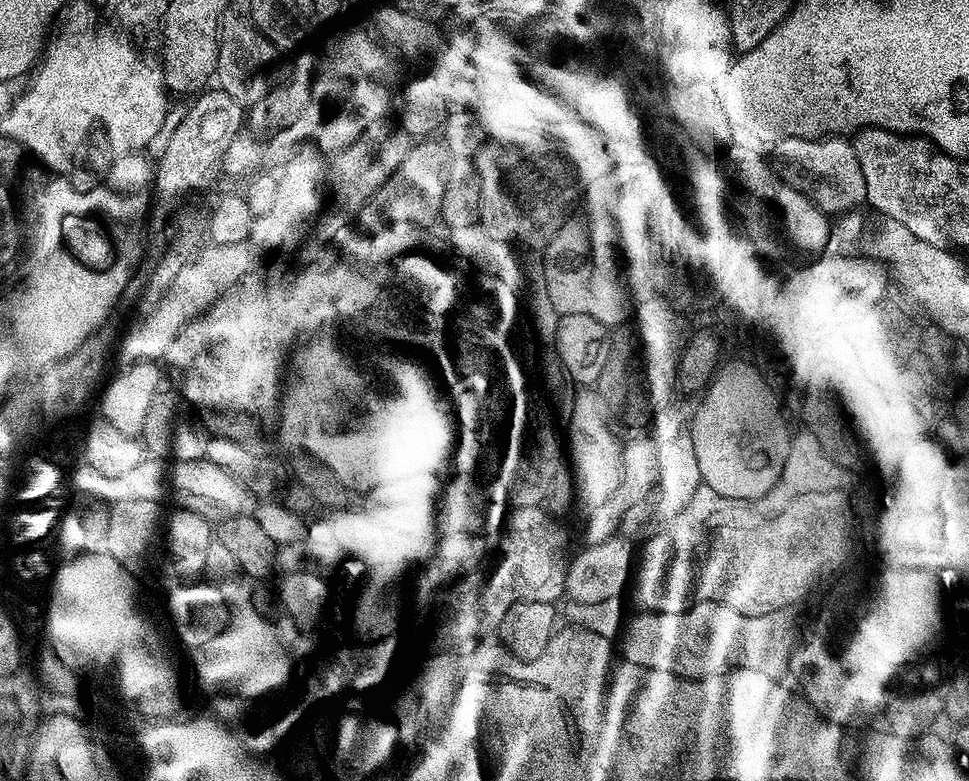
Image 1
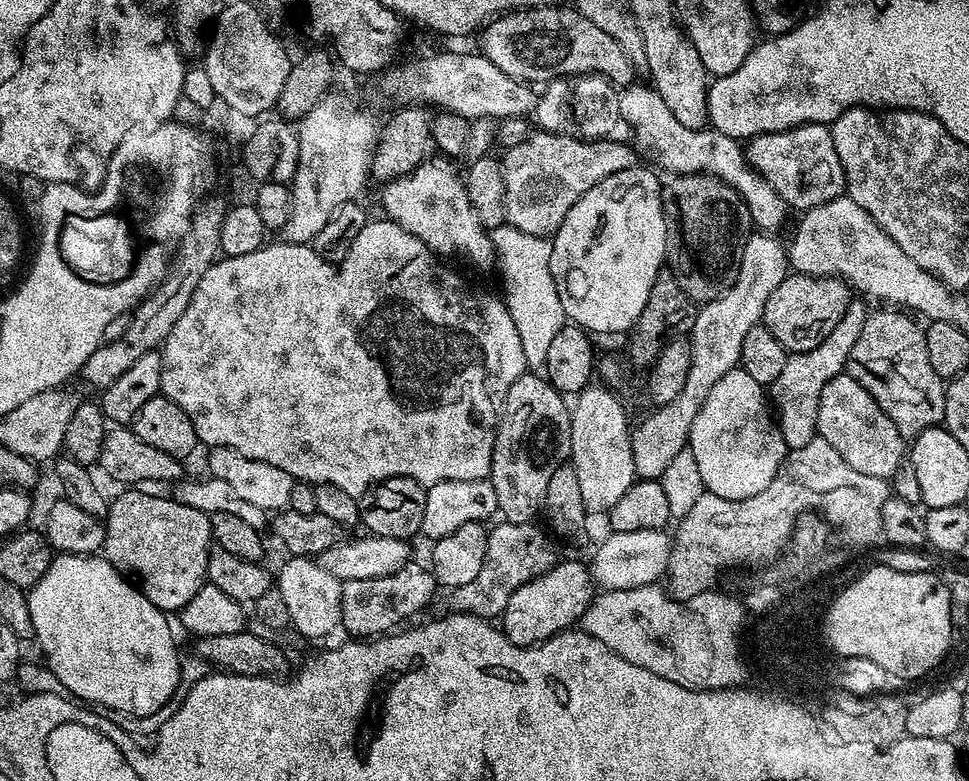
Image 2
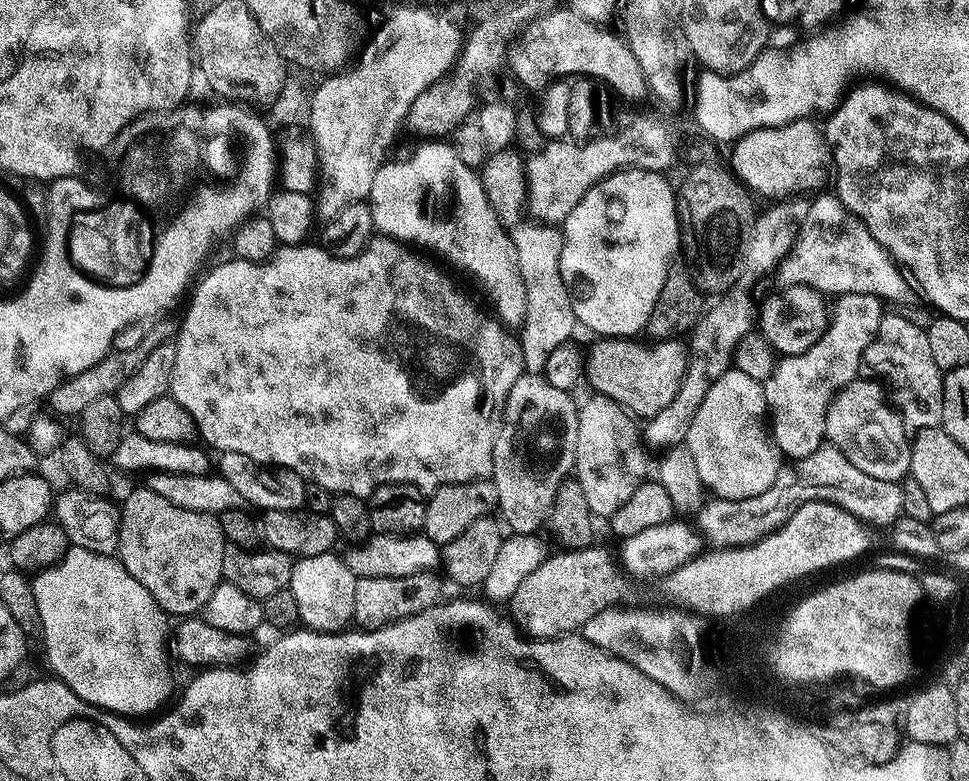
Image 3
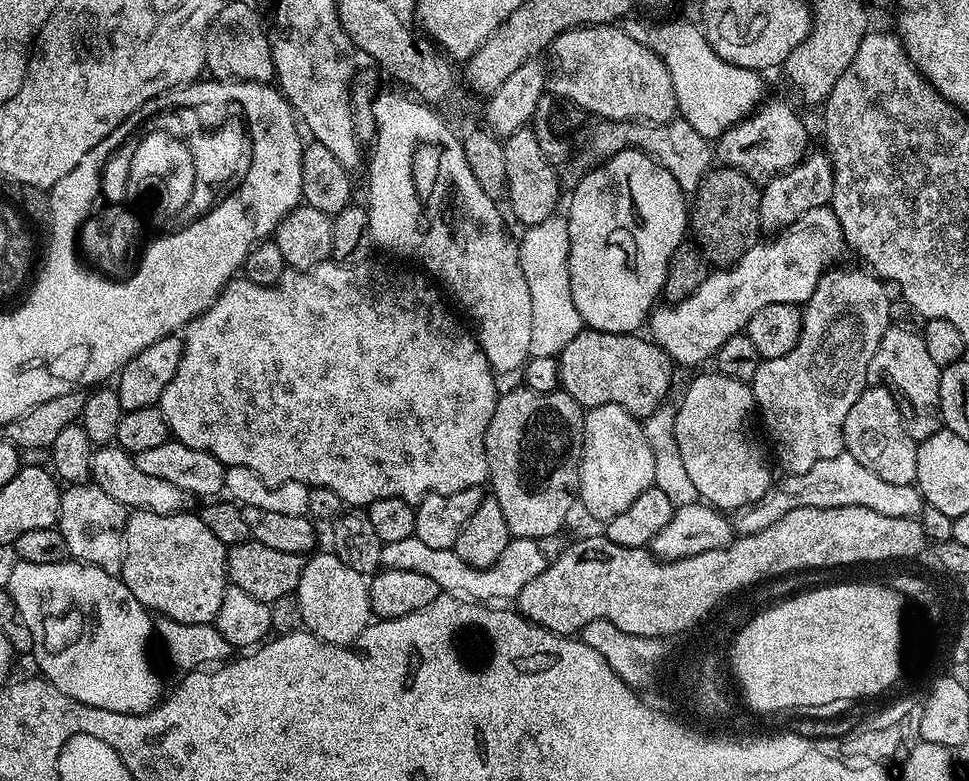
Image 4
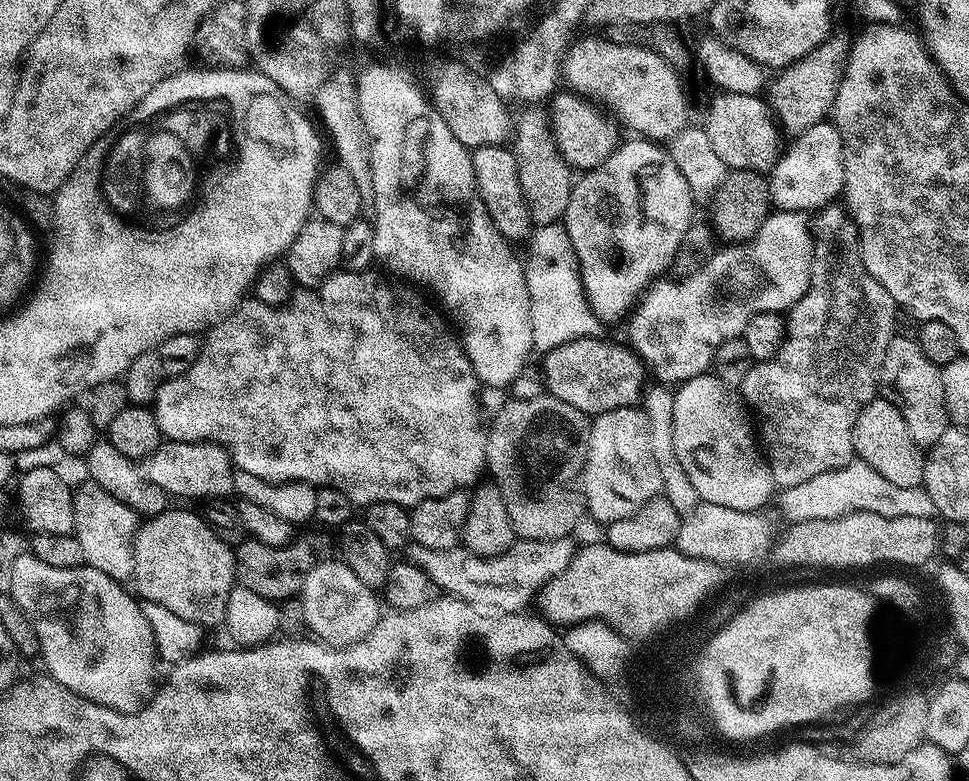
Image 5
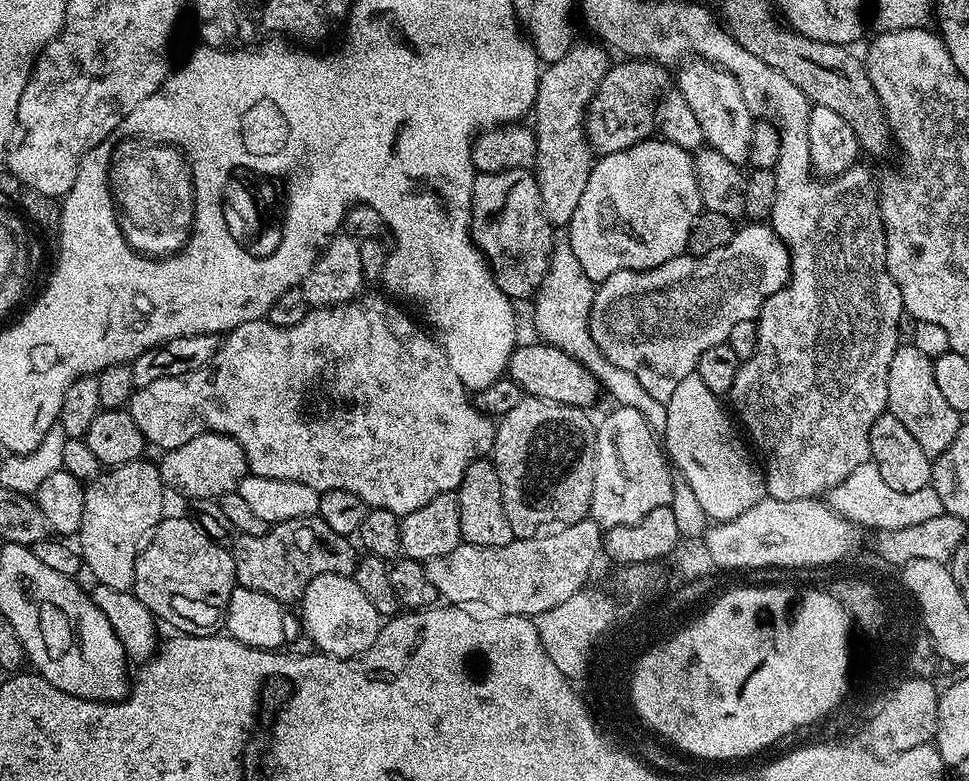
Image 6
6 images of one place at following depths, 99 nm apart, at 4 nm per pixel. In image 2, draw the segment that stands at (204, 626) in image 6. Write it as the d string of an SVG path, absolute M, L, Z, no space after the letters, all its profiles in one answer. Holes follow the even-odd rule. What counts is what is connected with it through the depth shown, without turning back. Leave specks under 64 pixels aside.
M124 490L121 496L112 496L104 526L103 559L109 560L118 571L139 588L140 593L166 614L179 613L180 609L198 594L208 579L208 553L214 547L212 521L209 513L182 506L167 495L155 496L144 490Z

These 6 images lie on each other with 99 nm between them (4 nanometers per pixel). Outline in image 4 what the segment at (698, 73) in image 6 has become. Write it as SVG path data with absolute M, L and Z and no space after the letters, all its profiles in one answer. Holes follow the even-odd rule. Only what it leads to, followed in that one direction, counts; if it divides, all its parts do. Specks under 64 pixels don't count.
M784 102L761 103L737 125L719 137L718 156L725 165L744 173L757 184L767 183L780 172L799 164L807 151L808 132L797 114Z

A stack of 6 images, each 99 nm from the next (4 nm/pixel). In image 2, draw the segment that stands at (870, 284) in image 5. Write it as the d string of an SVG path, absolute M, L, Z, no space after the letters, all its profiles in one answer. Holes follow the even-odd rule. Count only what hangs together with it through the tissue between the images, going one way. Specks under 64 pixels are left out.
M858 300L851 301L843 318L830 331L829 336L810 351L789 355L782 374L778 374L778 378L772 381L770 404L774 409L774 416L778 421L782 438L787 442L789 449L806 446L806 442L810 442L818 434L816 419L822 386L826 386L830 378L841 375L845 371L850 350L858 334L861 333L867 317L868 309L866 310Z

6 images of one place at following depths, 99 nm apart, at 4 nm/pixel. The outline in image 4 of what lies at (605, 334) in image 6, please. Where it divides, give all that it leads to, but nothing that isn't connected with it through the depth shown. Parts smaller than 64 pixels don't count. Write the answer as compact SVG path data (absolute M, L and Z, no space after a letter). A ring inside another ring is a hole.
M831 207L811 208L802 214L793 224L788 225L775 237L773 244L756 242L742 254L739 261L721 267L721 272L709 271L703 282L684 300L665 303L665 308L657 307L646 321L647 335L653 344L663 350L673 365L700 364L703 360L711 361L716 351L722 346L725 334L738 336L745 331L750 318L770 303L791 301L800 306L814 294L820 276L835 265L840 256L842 233L838 218Z

